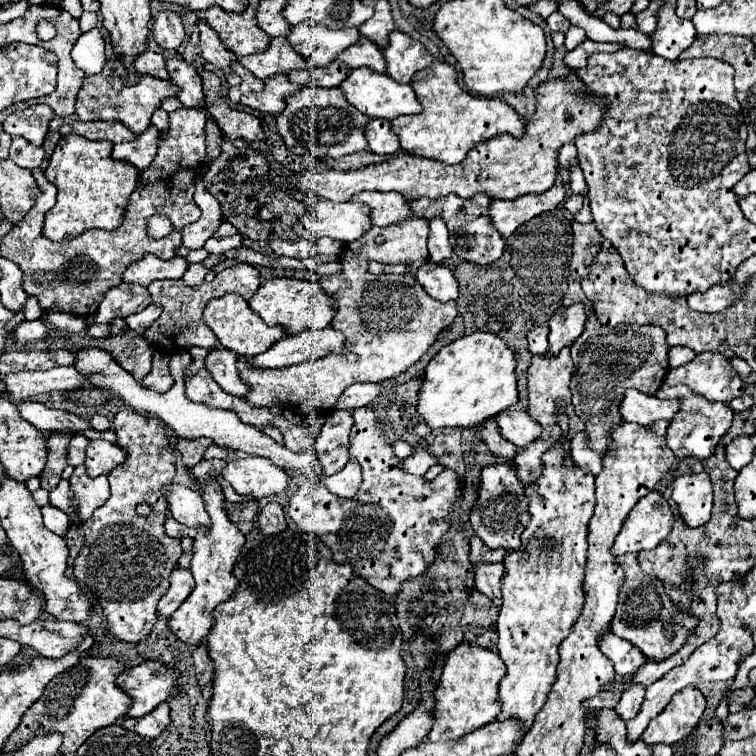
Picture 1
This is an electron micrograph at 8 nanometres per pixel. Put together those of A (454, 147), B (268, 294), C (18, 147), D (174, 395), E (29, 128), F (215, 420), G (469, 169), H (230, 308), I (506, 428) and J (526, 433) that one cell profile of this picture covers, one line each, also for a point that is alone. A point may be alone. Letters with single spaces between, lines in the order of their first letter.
A
B
C
D F
E
G
H
I J

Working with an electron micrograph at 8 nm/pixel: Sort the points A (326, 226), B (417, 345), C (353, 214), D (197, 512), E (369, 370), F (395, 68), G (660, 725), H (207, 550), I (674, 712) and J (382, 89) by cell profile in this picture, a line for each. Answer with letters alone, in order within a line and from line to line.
A C
B E
D
F
G I
H
J

